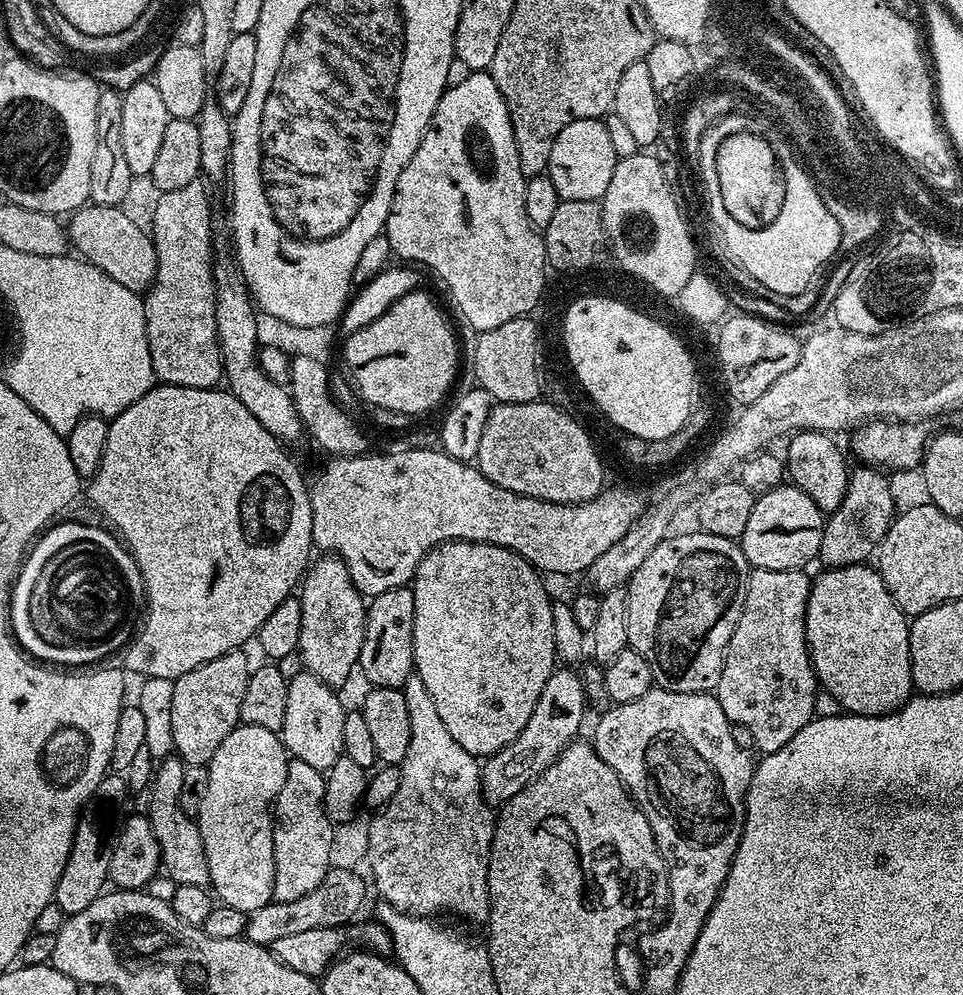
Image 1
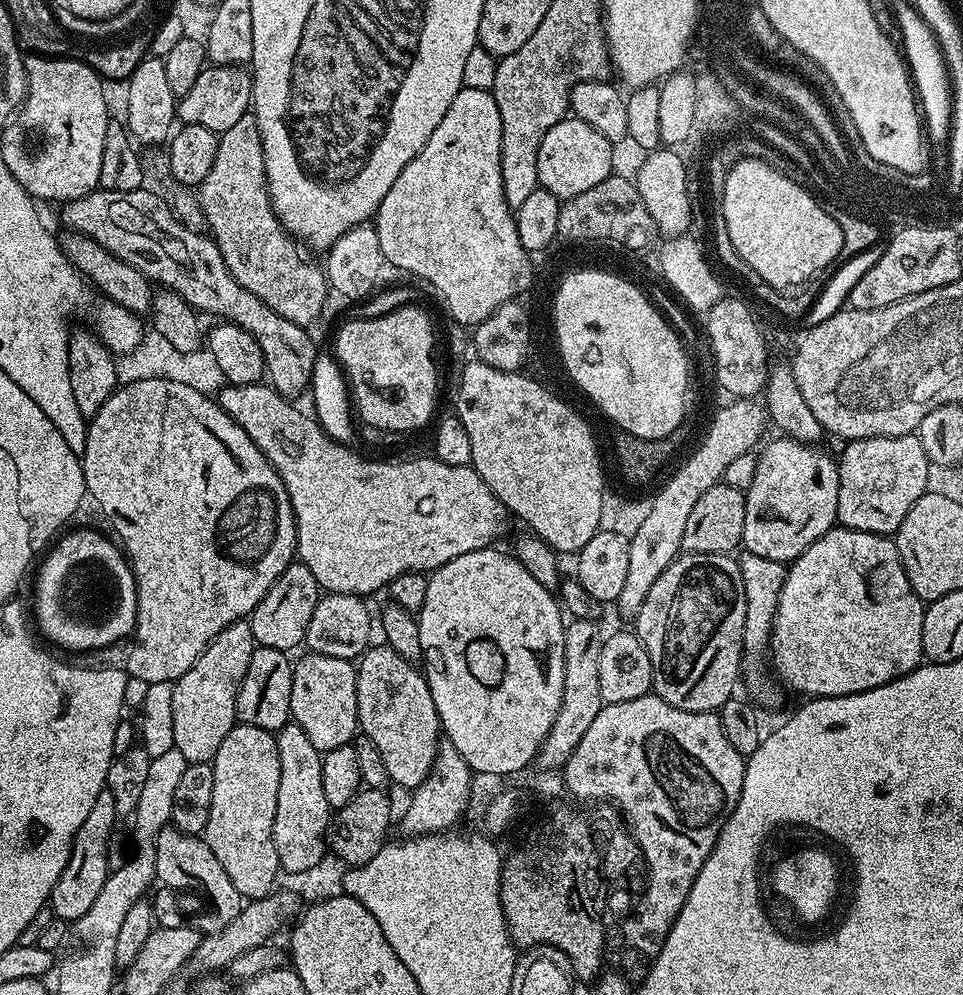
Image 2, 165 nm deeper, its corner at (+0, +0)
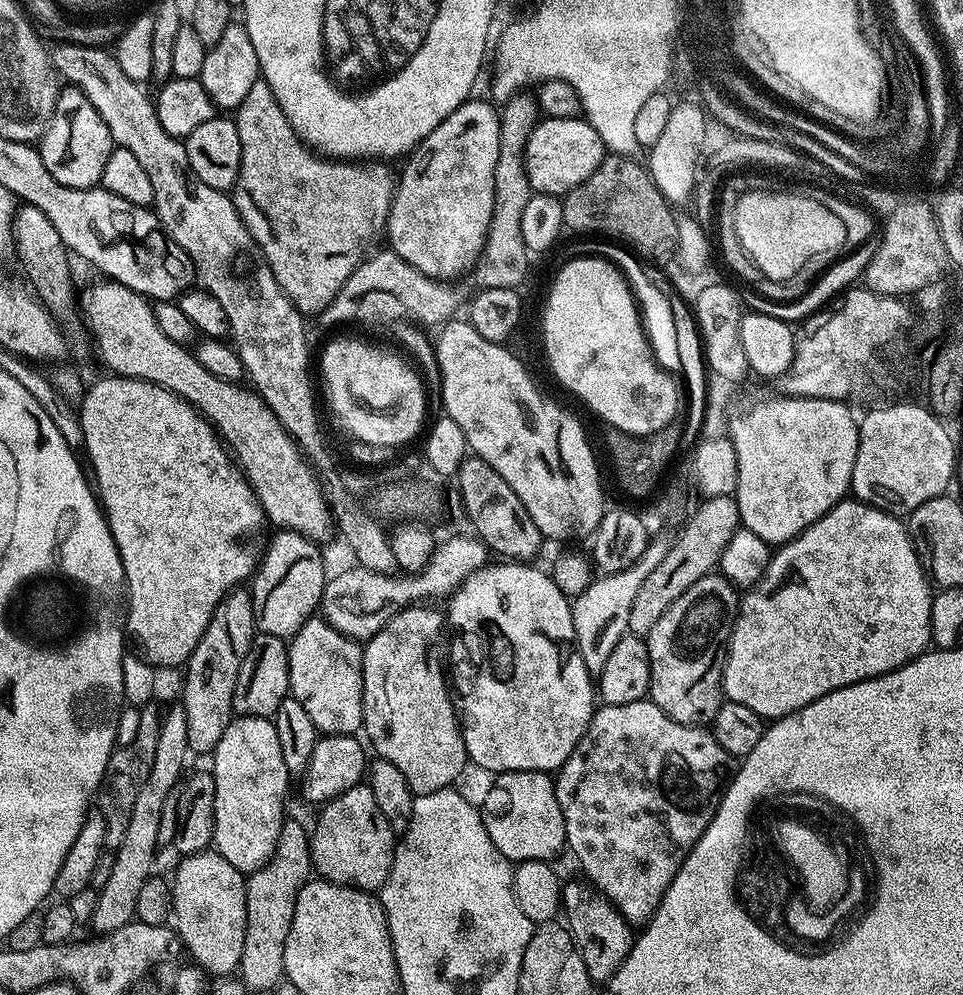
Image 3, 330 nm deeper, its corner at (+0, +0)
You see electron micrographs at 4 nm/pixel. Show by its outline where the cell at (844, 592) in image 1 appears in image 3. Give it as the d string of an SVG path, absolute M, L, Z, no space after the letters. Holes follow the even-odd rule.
M855 498L839 500L825 516L818 518L805 532L800 532L787 544L781 544L773 551L772 561L766 566L764 576L743 593L740 601L740 612L736 615L736 625L732 637L728 639L728 656L724 660L724 694L734 702L742 702L742 706L750 706L754 714L763 716L765 721L781 720L791 712L801 712L810 702L830 694L834 690L842 690L846 686L854 686L863 680L878 678L898 670L929 651L932 644L932 598L934 595L930 577L920 563L920 556L908 535L905 521L899 516L891 516L888 512L878 510L874 506L864 504Z

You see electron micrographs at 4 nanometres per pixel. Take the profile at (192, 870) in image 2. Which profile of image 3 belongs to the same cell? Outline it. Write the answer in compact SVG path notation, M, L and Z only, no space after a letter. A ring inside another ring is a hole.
M215 850L195 852L193 856L183 857L179 861L176 873L170 876L172 892L171 915L174 917L174 931L179 936L181 945L193 956L195 963L205 973L216 978L224 978L235 973L240 967L242 946L246 938L246 876L239 872L226 858L222 858Z

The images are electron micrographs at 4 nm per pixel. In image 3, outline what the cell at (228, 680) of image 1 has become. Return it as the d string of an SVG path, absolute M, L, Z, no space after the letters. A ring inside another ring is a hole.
M233 590L223 596L218 602L198 646L194 646L187 665L183 669L185 672L182 707L186 714L186 738L188 739L189 753L205 752L205 754L211 754L215 752L222 734L226 734L226 726L234 719L232 703L234 702L234 686L238 682L238 670L242 666L252 645L252 638L257 635L257 632L251 591Z

